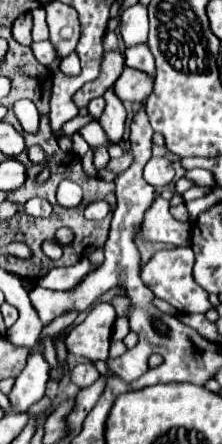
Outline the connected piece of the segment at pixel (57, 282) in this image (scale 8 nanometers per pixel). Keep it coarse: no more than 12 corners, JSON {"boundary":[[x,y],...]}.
{"boundary":[[88,258],[68,268],[52,268],[38,286],[74,288],[94,266]]}

